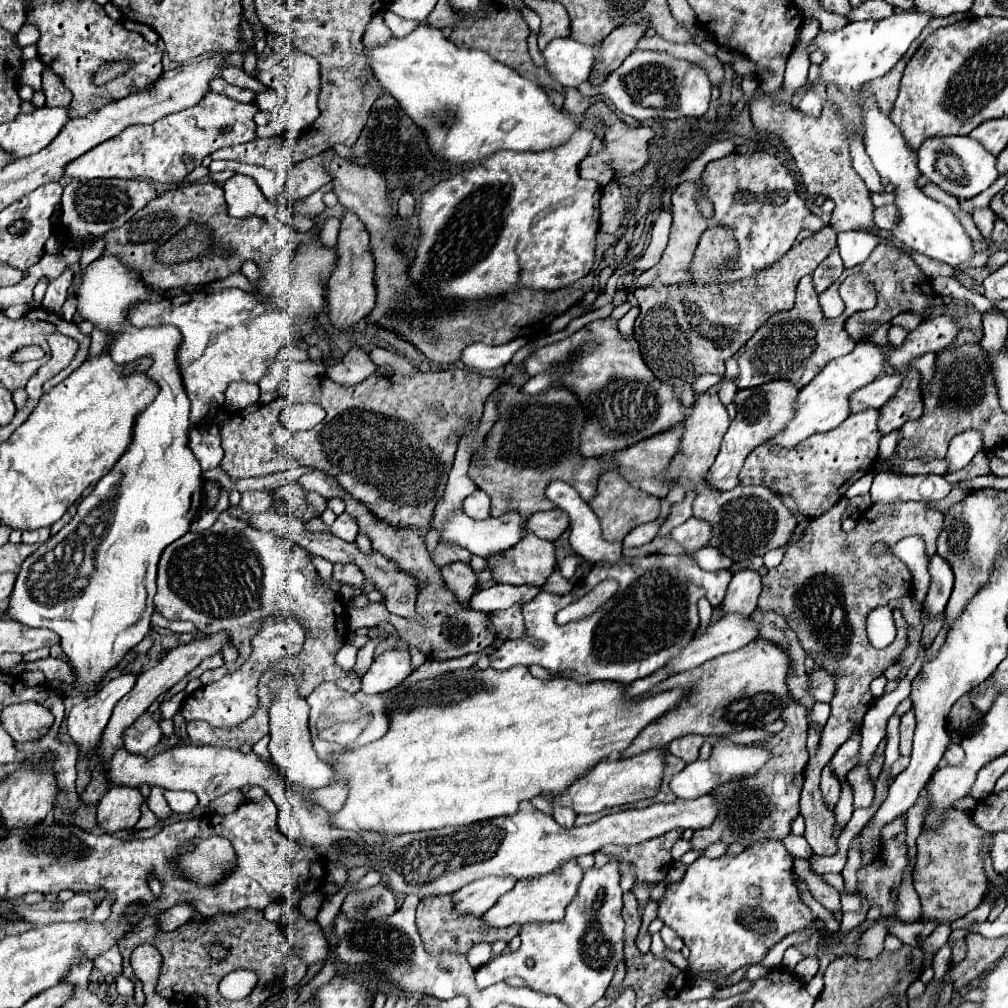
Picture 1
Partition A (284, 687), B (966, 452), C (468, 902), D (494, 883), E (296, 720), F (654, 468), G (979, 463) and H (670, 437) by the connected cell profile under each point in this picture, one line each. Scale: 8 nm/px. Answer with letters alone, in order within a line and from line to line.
A E
B
C D
F H
G

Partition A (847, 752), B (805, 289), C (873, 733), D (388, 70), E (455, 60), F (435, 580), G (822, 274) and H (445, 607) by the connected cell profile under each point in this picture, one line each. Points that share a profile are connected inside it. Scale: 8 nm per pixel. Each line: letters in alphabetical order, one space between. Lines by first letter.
A
B
C
D E
F H
G

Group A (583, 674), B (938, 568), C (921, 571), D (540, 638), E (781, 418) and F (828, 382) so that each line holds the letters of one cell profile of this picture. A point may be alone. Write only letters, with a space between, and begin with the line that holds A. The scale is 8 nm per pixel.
A D
B
C
E
F

